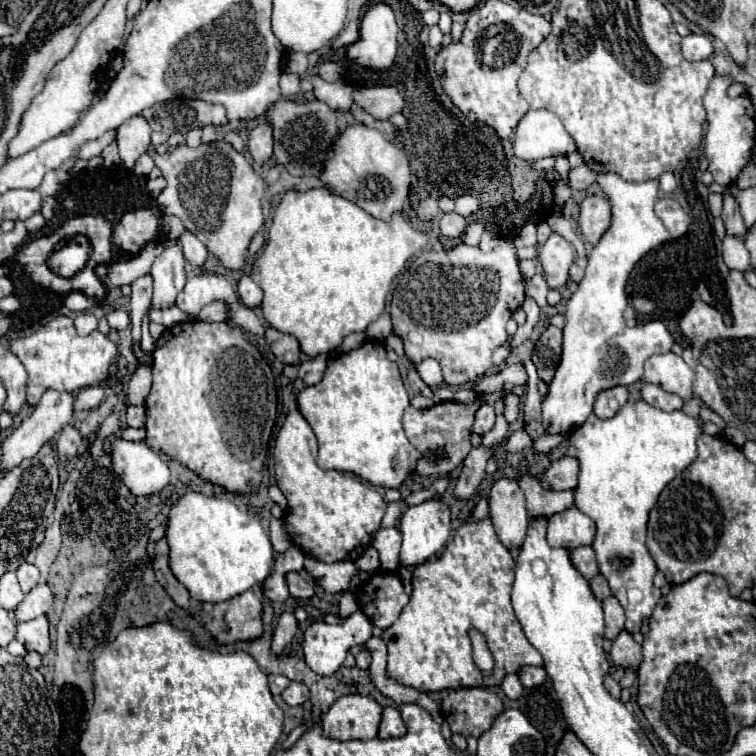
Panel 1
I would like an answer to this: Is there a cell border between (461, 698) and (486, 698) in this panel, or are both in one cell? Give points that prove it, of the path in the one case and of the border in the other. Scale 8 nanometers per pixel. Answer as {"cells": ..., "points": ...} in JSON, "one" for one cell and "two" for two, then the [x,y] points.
{"cells":"one","points":[[471,694]]}

